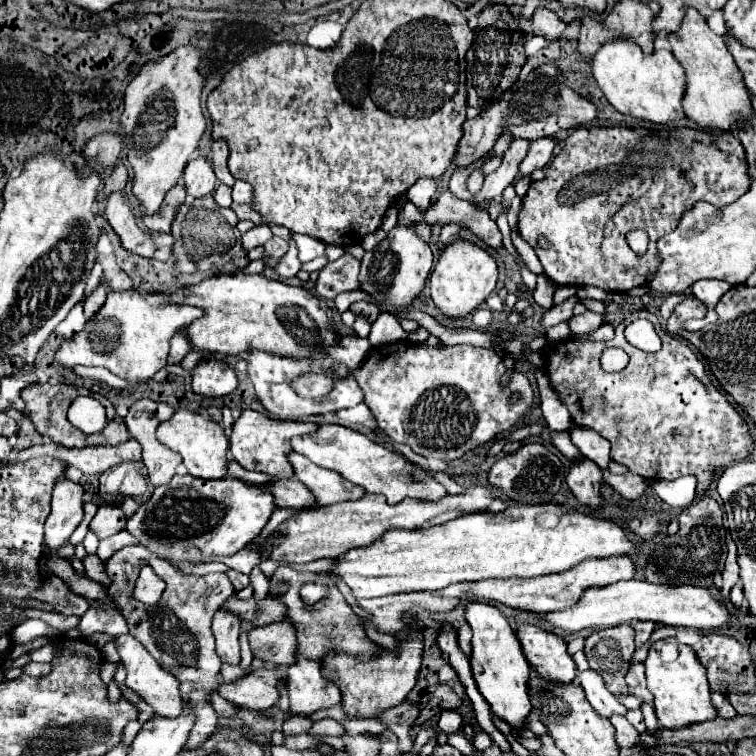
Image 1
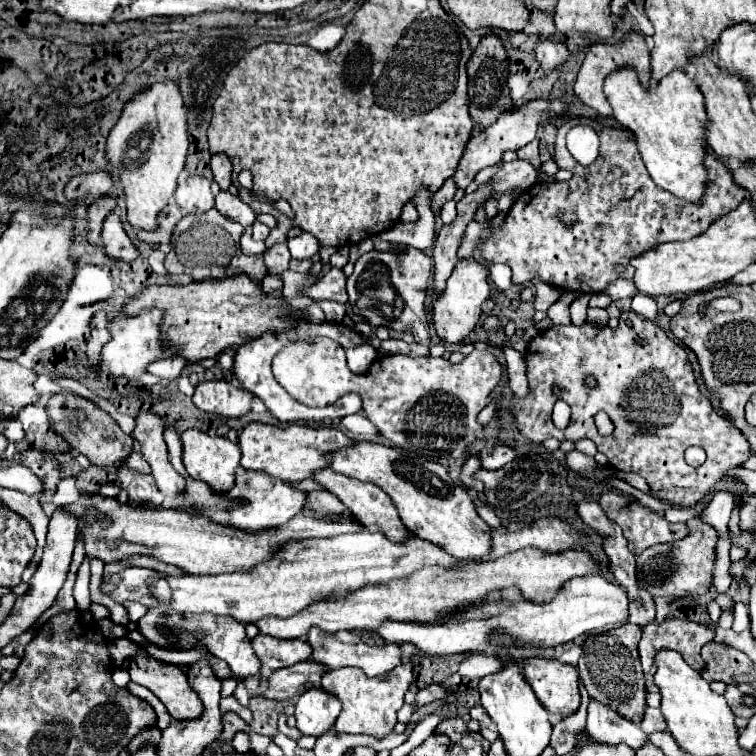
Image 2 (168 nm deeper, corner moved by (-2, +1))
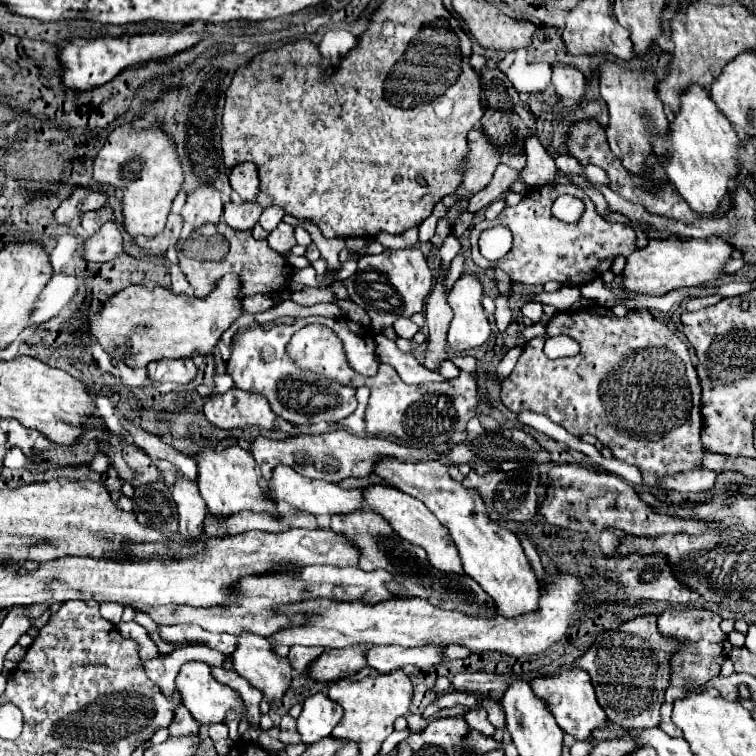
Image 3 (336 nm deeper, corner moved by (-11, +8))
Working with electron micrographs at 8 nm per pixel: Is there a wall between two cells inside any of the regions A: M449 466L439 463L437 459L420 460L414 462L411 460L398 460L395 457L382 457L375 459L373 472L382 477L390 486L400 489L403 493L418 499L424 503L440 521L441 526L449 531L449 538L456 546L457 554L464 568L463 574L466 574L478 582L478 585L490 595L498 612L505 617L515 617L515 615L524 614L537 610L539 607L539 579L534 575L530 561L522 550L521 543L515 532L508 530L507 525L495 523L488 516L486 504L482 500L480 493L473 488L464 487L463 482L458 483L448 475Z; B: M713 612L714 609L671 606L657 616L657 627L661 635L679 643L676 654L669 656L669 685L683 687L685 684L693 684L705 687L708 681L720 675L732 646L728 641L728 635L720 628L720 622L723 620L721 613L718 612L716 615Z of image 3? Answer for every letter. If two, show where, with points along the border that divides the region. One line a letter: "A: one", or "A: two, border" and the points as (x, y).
A: one
B: one

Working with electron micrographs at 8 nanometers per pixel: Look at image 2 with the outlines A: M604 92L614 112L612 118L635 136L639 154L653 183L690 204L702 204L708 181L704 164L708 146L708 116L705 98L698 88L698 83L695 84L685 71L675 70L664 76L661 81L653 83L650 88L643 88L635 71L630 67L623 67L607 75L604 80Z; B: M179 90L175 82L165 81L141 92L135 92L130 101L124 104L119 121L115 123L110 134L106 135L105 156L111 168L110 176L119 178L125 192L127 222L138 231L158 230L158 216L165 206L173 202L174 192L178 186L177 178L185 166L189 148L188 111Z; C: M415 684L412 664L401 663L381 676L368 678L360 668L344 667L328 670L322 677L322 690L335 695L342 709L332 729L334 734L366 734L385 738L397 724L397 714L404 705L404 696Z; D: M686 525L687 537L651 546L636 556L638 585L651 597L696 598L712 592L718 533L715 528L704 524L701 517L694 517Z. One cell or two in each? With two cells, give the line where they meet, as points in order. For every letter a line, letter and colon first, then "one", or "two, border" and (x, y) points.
A: one
B: one
C: one
D: one

